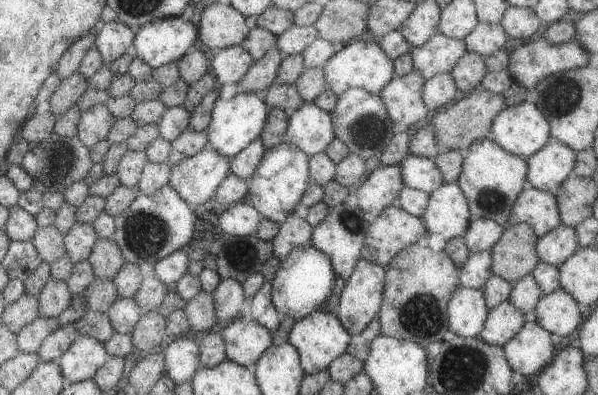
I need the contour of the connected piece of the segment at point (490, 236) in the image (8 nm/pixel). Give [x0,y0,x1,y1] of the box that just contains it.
[462,218,504,253]

